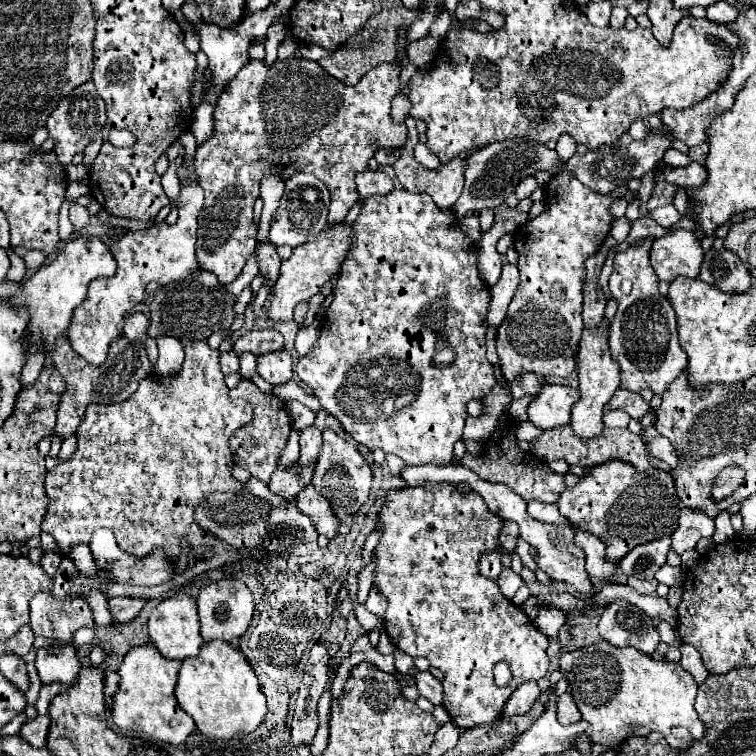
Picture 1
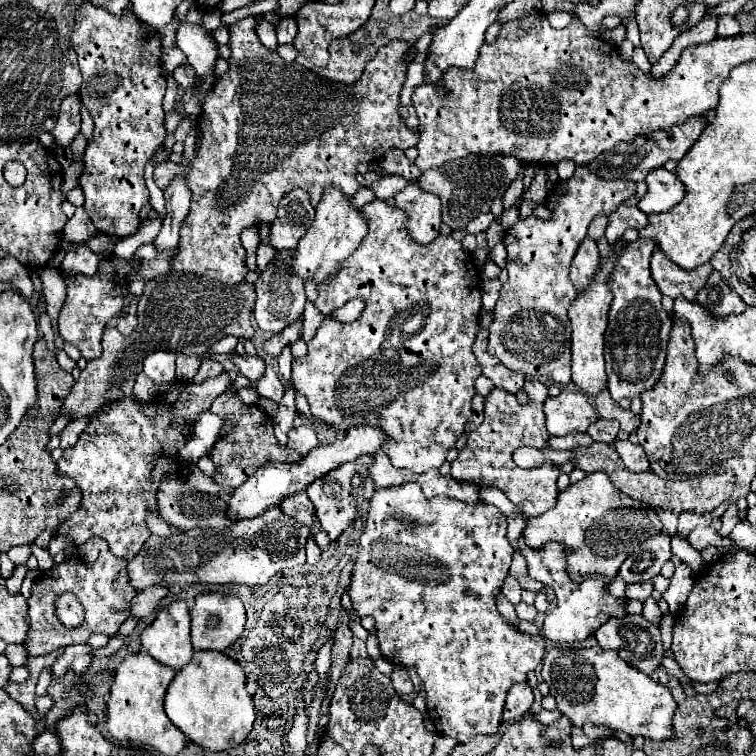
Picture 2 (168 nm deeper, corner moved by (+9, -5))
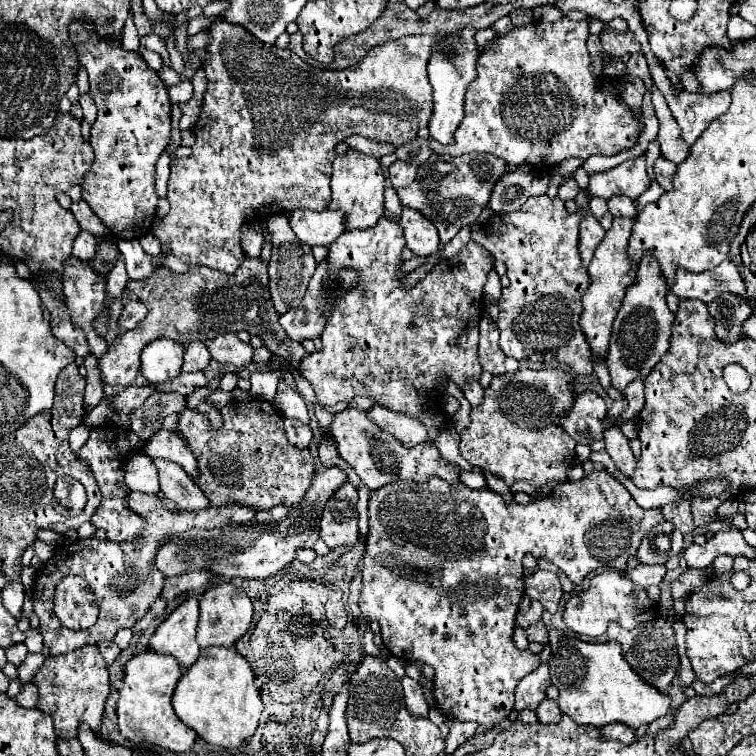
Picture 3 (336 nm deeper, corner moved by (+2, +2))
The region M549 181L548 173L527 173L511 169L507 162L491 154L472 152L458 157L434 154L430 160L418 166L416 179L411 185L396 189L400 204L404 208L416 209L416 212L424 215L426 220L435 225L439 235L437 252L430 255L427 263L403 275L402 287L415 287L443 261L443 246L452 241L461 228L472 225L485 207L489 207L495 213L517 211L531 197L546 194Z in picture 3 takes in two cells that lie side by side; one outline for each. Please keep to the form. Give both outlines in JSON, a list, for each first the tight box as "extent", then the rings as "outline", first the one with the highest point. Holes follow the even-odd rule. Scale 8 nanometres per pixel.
[{"extent":[396,152,509,289],"outline":[[[472,152],[458,157],[434,154],[430,160],[418,166],[416,179],[411,185],[396,189],[400,204],[404,208],[416,209],[416,212],[424,215],[426,220],[435,225],[439,235],[437,252],[430,255],[427,263],[403,275],[402,287],[405,289],[415,287],[438,263],[443,261],[443,246],[452,241],[461,228],[475,222],[475,219],[487,207],[495,182],[507,170],[509,170],[507,162],[491,154]]]},{"extent":[487,168,549,213],"outline":[[[509,168],[492,187],[487,207],[495,213],[517,211],[531,197],[546,194],[549,181],[548,173],[527,173]]]}]

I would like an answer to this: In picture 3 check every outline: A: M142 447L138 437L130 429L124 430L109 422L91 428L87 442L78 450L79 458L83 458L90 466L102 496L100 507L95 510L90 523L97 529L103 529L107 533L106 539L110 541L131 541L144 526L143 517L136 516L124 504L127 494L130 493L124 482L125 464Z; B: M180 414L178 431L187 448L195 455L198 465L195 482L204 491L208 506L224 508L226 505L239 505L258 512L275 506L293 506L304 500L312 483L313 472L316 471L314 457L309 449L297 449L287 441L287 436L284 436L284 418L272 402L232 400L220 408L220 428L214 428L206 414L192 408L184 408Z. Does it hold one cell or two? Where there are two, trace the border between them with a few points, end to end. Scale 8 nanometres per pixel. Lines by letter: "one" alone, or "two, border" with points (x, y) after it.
A: one
B: one

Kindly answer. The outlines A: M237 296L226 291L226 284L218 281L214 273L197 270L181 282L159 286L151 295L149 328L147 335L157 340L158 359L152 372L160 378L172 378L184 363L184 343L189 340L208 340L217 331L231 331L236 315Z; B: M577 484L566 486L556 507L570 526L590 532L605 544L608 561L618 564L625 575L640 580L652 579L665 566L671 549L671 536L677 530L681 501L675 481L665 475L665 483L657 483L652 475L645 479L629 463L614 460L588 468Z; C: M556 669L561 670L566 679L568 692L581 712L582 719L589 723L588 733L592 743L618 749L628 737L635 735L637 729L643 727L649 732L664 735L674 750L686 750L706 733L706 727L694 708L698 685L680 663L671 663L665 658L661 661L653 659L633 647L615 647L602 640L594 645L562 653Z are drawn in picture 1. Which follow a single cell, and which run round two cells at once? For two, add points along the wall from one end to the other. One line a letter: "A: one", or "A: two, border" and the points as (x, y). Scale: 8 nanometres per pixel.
A: two, border (157, 340), (162, 335), (174, 336), (183, 344)
B: two, border (669, 536), (665, 535), (637, 544), (618, 563)
C: one

